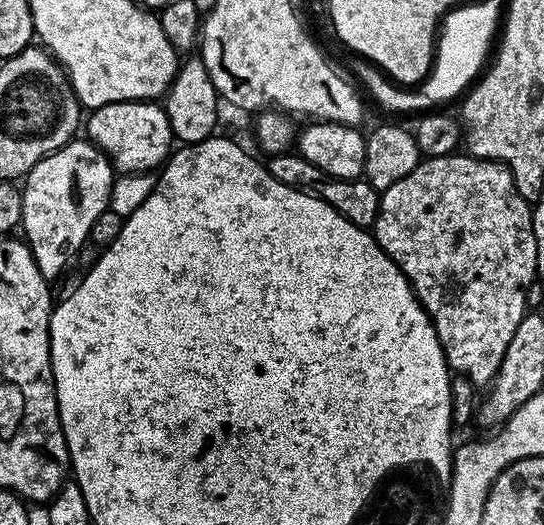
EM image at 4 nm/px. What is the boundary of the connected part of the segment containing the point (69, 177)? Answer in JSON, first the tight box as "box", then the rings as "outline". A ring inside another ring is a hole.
{"box":[21,140,111,280],"outline":[[[72,140],[42,158],[25,175],[21,186],[21,234],[31,248],[41,276],[48,280],[54,280],[70,264],[71,257],[86,244],[95,221],[102,216],[103,210],[105,214],[111,200],[111,161],[89,140],[79,141]]]}

